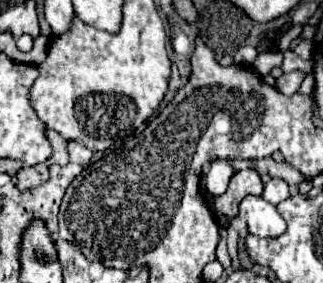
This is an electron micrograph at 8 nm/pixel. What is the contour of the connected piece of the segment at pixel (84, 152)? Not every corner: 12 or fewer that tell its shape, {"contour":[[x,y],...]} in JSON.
{"contour":[[76,141],[68,143],[70,159],[88,165],[92,151]]}

